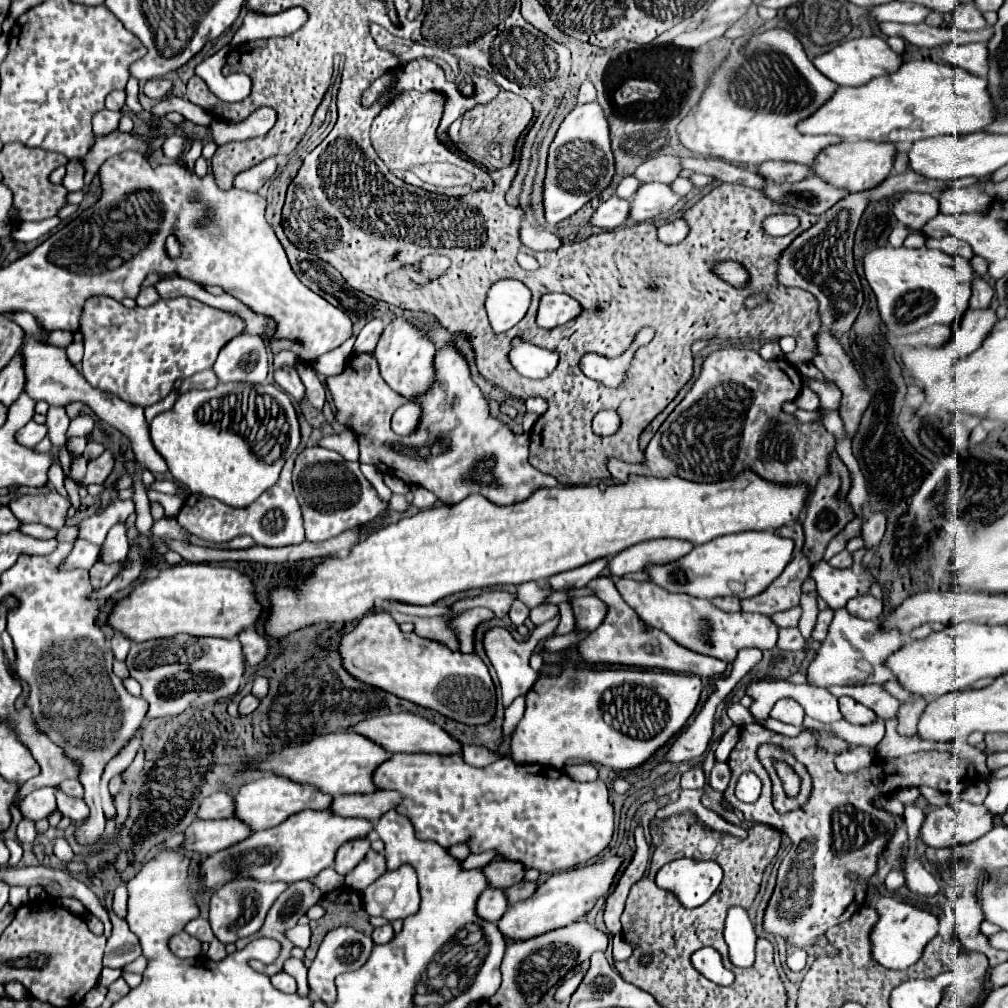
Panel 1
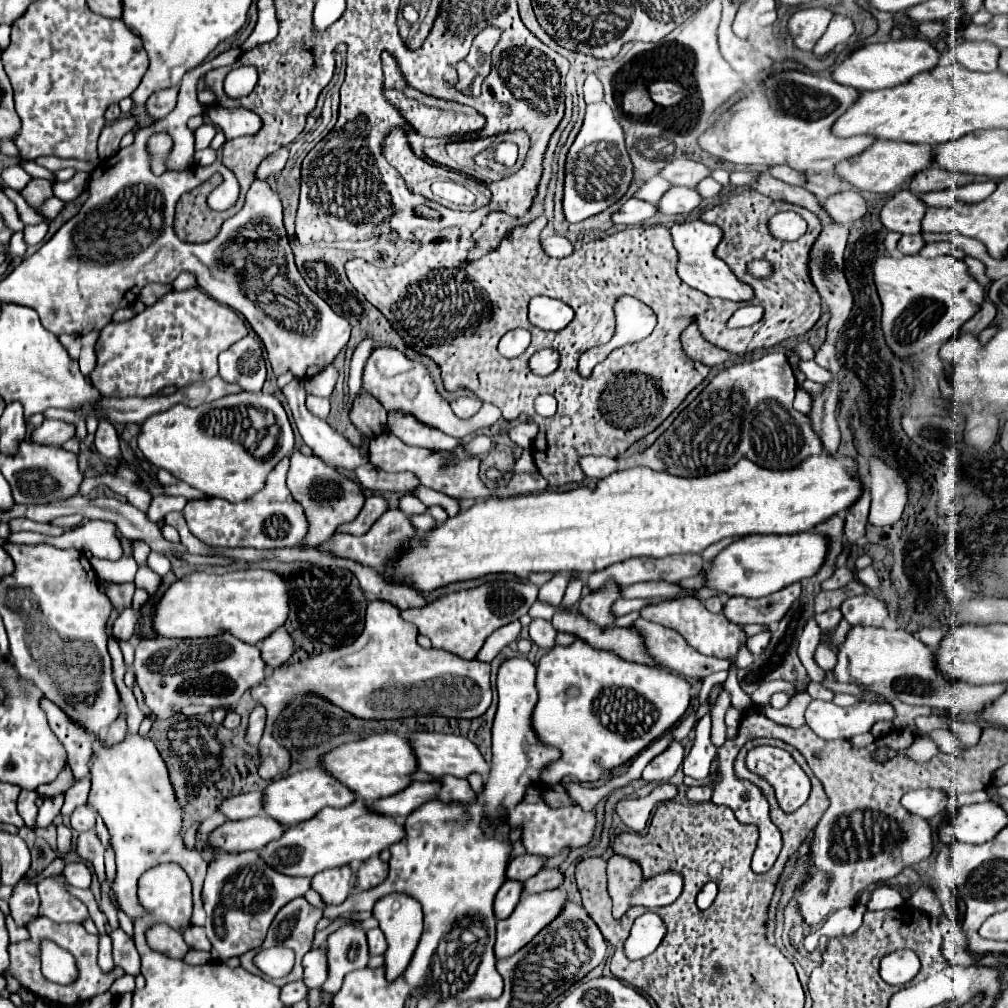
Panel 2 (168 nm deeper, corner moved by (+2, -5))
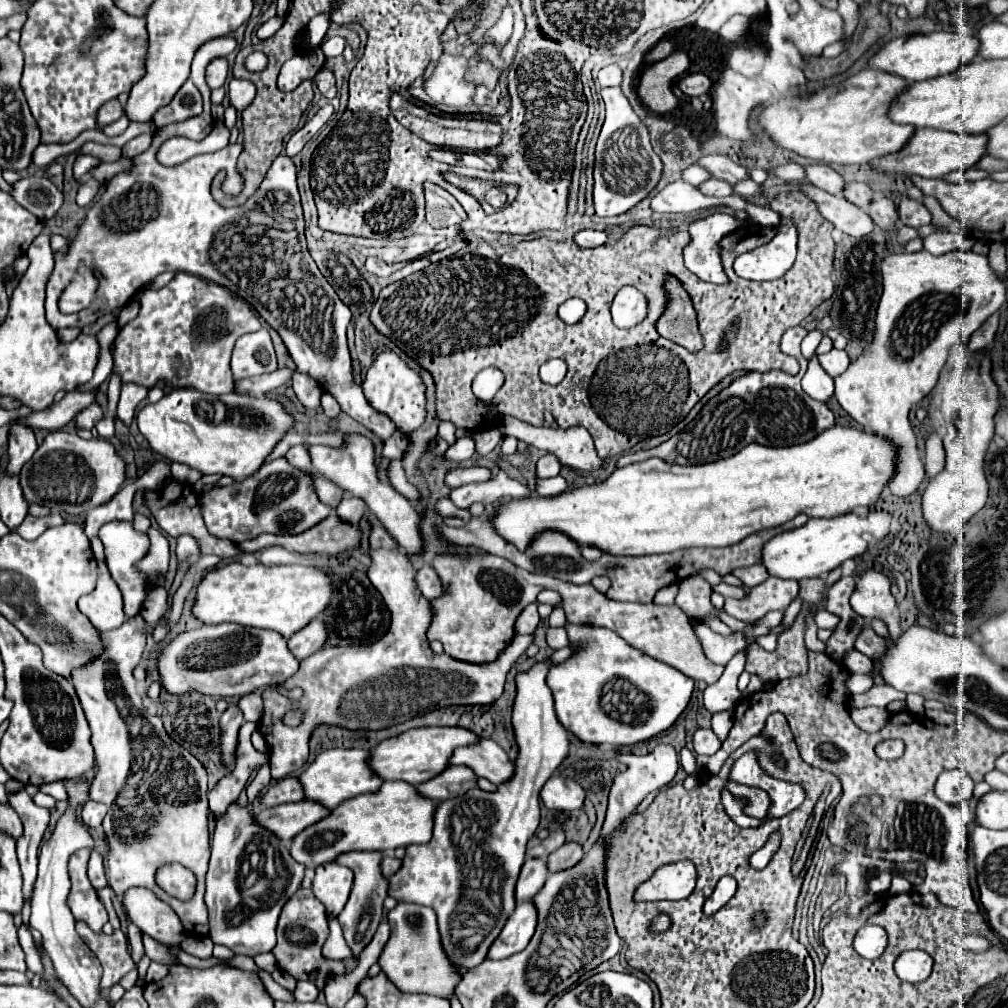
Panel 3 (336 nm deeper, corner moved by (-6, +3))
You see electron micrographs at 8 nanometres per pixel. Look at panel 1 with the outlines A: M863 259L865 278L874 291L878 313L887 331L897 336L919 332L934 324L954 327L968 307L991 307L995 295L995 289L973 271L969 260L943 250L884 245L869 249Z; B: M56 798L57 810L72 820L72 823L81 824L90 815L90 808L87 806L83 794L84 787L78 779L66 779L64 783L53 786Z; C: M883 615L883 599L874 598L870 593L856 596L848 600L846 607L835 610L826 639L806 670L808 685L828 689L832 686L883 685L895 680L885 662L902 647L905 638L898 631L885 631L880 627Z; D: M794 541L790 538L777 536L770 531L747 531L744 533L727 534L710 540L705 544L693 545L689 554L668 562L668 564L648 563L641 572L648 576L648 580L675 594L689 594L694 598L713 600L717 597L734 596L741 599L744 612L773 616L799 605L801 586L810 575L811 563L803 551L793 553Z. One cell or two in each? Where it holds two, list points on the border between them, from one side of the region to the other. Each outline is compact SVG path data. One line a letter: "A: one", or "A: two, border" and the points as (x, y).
A: two, border (974, 272), (970, 283), (969, 306)
B: two, border (59, 785), (69, 795), (82, 797)
C: two, border (846, 607), (852, 615), (857, 617), (879, 620)
D: two, border (794, 554), (781, 572), (761, 592), (752, 597), (741, 599)

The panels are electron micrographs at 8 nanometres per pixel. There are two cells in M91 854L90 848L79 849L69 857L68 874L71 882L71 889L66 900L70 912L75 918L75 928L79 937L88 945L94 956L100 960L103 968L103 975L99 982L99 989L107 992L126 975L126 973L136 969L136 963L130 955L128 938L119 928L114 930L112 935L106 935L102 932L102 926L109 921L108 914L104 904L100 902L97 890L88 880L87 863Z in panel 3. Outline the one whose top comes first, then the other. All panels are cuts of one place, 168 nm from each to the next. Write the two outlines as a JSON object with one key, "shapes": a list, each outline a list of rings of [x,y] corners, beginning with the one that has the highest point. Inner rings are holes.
{"shapes":[[[[83,848],[69,857],[67,868],[71,889],[66,904],[75,920],[85,921],[94,932],[102,932],[102,926],[109,918],[97,890],[88,880],[87,863],[90,854],[90,848]]],[[[75,920],[75,928],[79,937],[88,945],[94,956],[100,960],[103,975],[99,989],[107,992],[126,975],[136,969],[136,963],[130,955],[128,938],[119,928],[112,935],[94,932],[85,921]]]]}

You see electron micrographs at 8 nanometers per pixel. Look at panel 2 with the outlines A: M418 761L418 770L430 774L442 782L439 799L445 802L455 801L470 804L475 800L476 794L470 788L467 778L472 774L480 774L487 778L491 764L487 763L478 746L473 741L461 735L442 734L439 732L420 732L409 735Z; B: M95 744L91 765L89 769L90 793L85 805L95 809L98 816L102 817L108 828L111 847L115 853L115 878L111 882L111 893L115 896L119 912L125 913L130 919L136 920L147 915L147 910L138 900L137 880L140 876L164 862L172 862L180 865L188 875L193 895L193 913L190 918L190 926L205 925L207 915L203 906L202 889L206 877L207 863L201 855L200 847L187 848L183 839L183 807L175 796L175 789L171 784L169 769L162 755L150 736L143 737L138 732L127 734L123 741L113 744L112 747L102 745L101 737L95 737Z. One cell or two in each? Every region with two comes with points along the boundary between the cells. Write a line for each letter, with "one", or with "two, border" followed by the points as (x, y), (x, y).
A: two, border (438, 778), (452, 775), (466, 779)
B: one

